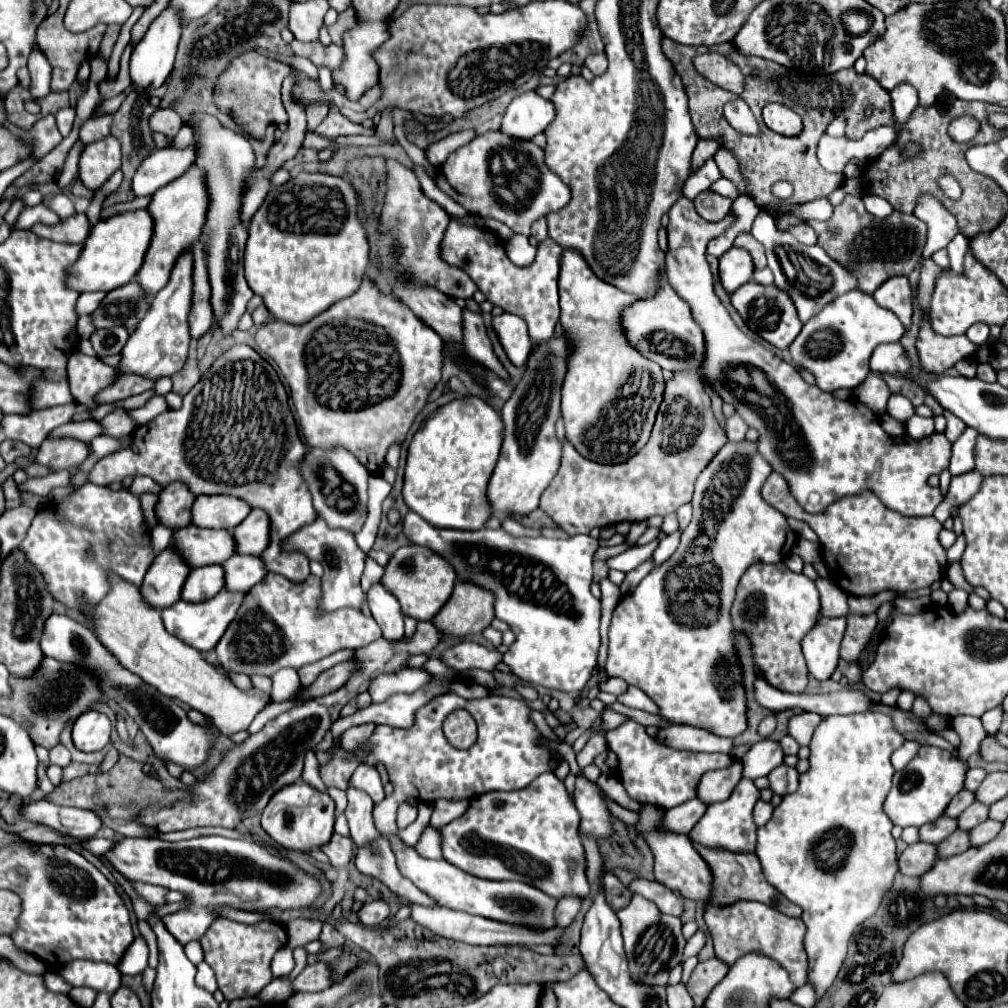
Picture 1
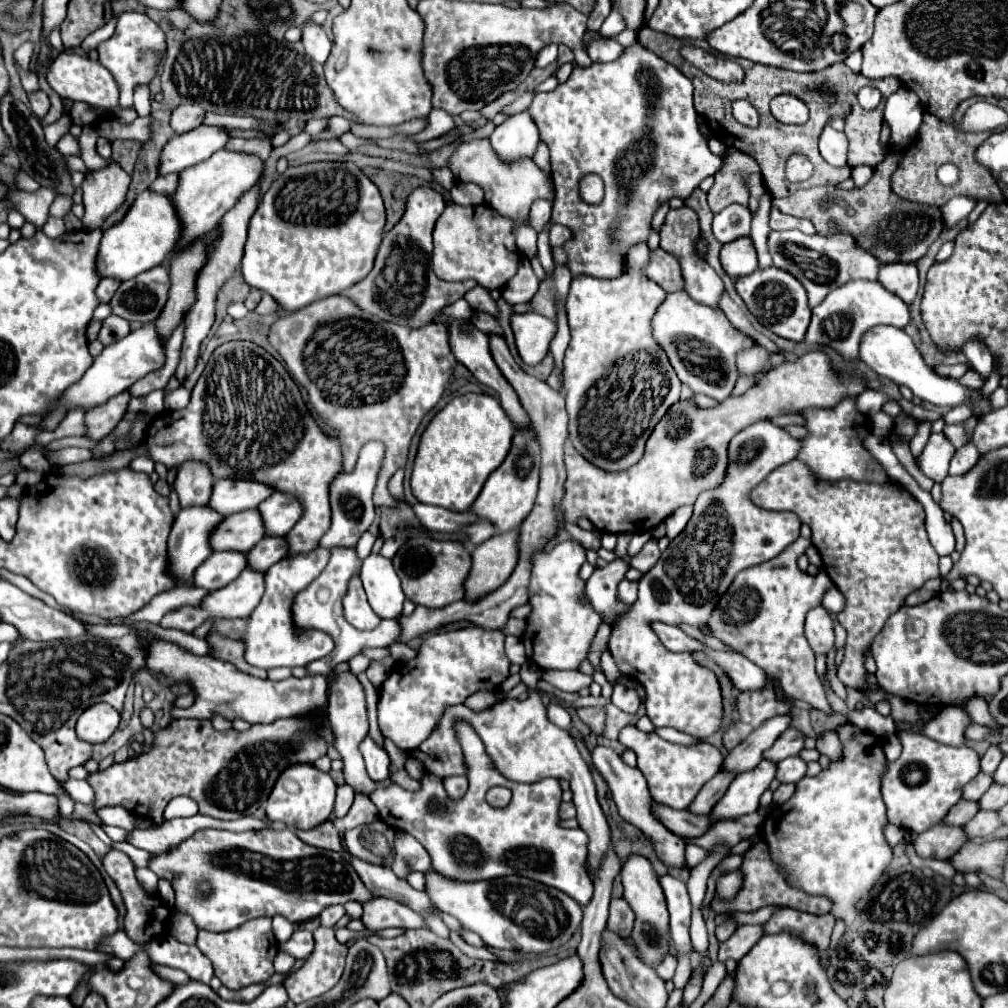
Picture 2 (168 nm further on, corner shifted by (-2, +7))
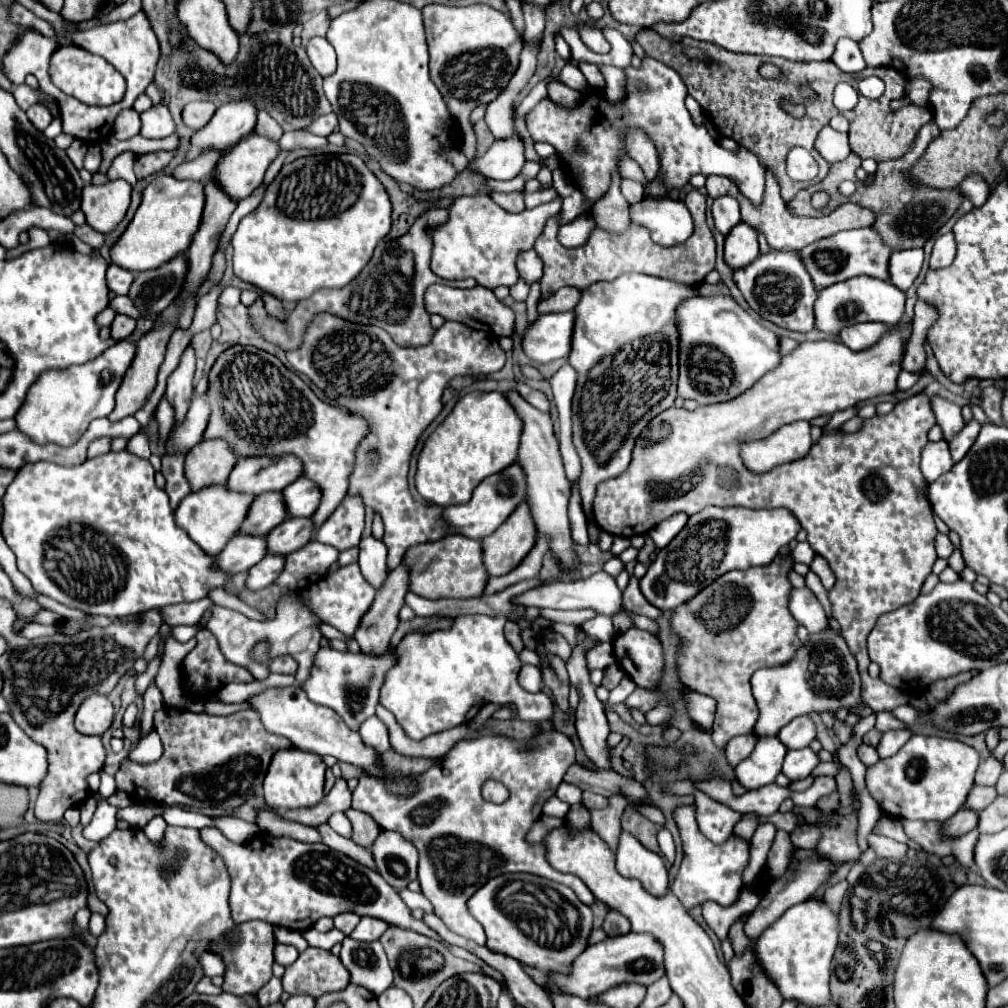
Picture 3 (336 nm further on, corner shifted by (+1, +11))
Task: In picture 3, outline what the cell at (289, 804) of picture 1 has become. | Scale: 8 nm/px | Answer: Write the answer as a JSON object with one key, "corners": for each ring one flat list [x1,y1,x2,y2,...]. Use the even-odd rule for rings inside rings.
{"corners":[[298,748,278,750,270,762,270,770,264,778,264,800,272,810,294,810,312,808,324,798,324,772,326,764,320,756,312,752,302,752]]}

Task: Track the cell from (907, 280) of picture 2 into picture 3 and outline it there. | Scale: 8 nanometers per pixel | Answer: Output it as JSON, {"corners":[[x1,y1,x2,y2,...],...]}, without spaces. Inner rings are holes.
{"corners":[[902,250,902,252,892,252,890,256,890,264,888,264,888,272,890,272,890,282,900,288,902,292,906,292,912,282,916,280,920,268,922,268,922,260,924,260,924,252,918,250]]}

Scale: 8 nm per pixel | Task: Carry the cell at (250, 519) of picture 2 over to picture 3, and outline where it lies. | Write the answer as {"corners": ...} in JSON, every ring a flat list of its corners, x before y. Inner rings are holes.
{"corners":[[270,492,256,496,248,508,248,514,240,526,242,534,250,536,266,536,272,528,276,528,282,520,286,520,286,510,282,508,280,492]]}

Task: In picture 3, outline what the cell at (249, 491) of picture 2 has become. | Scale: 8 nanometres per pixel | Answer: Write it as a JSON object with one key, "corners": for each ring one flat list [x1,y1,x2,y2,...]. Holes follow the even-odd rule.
{"corners":[[240,458,226,480,226,488,252,496,280,492,294,482,300,472,302,464,298,458]]}

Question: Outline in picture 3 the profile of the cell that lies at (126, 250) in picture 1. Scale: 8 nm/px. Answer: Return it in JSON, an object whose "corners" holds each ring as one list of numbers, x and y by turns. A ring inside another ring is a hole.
{"corners":[[158,176,144,188,142,202,124,230,124,234,110,248,112,264,130,270,142,272,152,270,166,264,170,258,182,254,190,242,194,232,198,230,204,208,204,184,194,180,176,180,172,176]]}

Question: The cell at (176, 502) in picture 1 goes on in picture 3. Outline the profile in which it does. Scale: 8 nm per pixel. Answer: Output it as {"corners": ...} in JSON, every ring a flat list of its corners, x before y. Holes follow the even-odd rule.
{"corners":[[222,440,198,442,186,454,186,464,184,464,184,472,192,492,198,492,208,486,224,484,236,460,238,458,230,454,230,446,226,446,226,442]]}

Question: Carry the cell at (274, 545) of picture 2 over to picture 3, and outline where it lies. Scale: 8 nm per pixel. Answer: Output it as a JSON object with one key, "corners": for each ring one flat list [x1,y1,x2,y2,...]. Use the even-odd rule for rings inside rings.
{"corners":[[286,518,272,532,266,534,268,554,290,554,302,548,308,540,314,538,310,518]]}

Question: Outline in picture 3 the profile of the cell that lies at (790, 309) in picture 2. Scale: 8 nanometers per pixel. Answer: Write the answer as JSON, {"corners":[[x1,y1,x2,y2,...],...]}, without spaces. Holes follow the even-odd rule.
{"corners":[[794,250,760,254,752,264,734,272,734,282,748,306,768,322,794,332,810,332,814,328,812,306,818,292,810,282,810,274,806,274,806,268,802,266,802,258,798,258]]}

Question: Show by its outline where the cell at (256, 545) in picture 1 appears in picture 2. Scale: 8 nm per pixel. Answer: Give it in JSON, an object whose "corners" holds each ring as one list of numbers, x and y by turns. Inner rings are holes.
{"corners":[[275,492,259,504,259,512,267,534,287,534,299,522,303,506,299,498,293,498,293,494]]}

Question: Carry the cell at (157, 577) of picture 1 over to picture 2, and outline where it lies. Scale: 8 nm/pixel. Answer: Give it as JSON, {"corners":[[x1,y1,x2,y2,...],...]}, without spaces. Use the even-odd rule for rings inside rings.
{"corners":[[189,506,179,510,169,534,169,562,171,562,171,572,177,580,179,578,191,580,197,566,201,566,213,554,211,534,221,522,223,522,223,514,217,514,217,510,213,510,211,506]]}

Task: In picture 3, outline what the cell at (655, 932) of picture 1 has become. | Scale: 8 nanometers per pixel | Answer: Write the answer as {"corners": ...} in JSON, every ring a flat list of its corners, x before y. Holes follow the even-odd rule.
{"corners":[[622,832,616,870,624,878,638,878,644,890,652,896,664,896,668,892,668,870,660,854,646,850,634,836]]}

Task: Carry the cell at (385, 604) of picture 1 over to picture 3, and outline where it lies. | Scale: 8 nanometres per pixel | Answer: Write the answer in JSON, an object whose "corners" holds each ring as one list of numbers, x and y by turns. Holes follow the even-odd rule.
{"corners":[[364,538,360,542,360,558,358,558,362,576,374,590,380,590,388,578,388,564,386,564,386,546,382,540]]}

